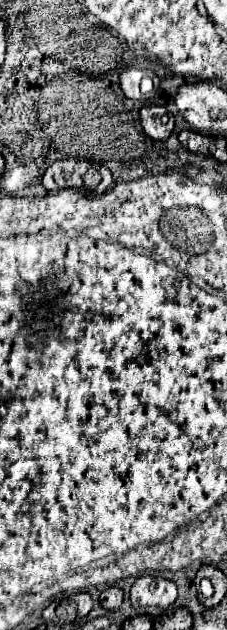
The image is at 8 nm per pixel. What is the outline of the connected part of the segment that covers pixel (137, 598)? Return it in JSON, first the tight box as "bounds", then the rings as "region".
{"bounds":[130,575,176,607],"region":[[[144,575],[130,589],[132,607],[170,607],[176,601],[176,585],[162,577]]]}

